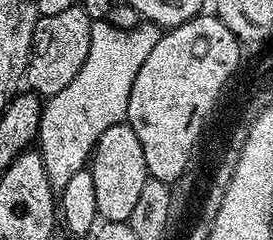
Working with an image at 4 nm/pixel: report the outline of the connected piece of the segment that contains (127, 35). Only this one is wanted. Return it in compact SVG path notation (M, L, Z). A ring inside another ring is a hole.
M107 19L92 22L89 33L89 57L85 65L77 69L77 77L61 89L61 93L50 96L43 104L43 116L39 126L37 150L45 161L52 187L62 189L69 177L88 166L95 142L109 129L109 125L124 122L127 117L129 93L145 57L153 53L161 34L160 28L146 21L140 27L114 27Z

